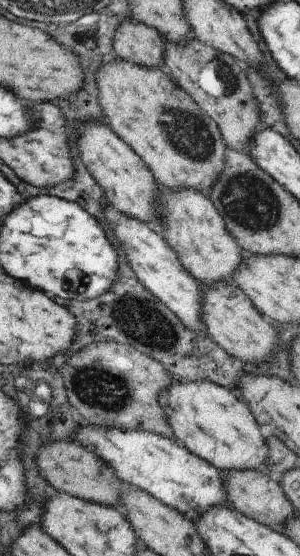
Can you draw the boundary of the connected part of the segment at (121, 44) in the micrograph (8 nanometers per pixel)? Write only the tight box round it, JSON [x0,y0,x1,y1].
[112,19,164,69]

